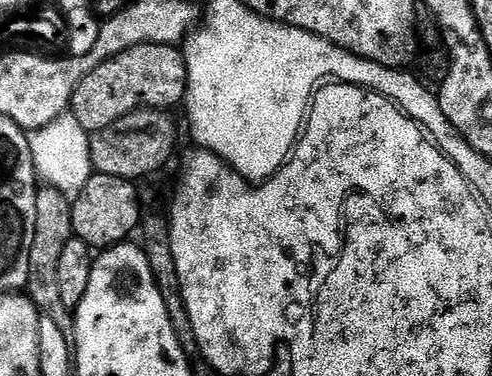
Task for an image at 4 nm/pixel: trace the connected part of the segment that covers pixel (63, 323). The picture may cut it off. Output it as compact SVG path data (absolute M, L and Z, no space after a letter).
M41 188L37 192L37 223L35 224L35 240L31 244L29 257L28 297L32 298L42 315L52 318L59 324L60 331L67 338L69 346L76 347L75 317L63 304L63 296L59 292L59 256L63 256L63 248L67 248L67 240L75 237L73 232L73 207L70 199L52 188Z

